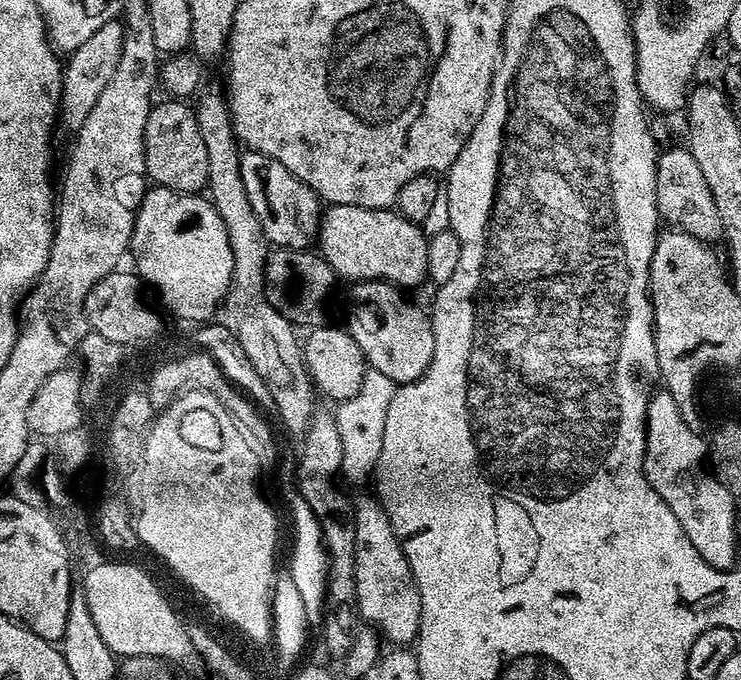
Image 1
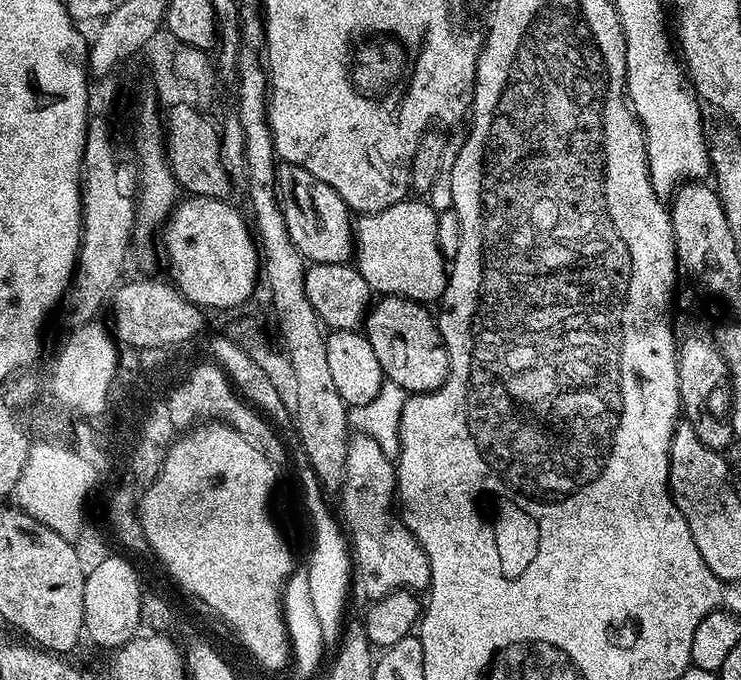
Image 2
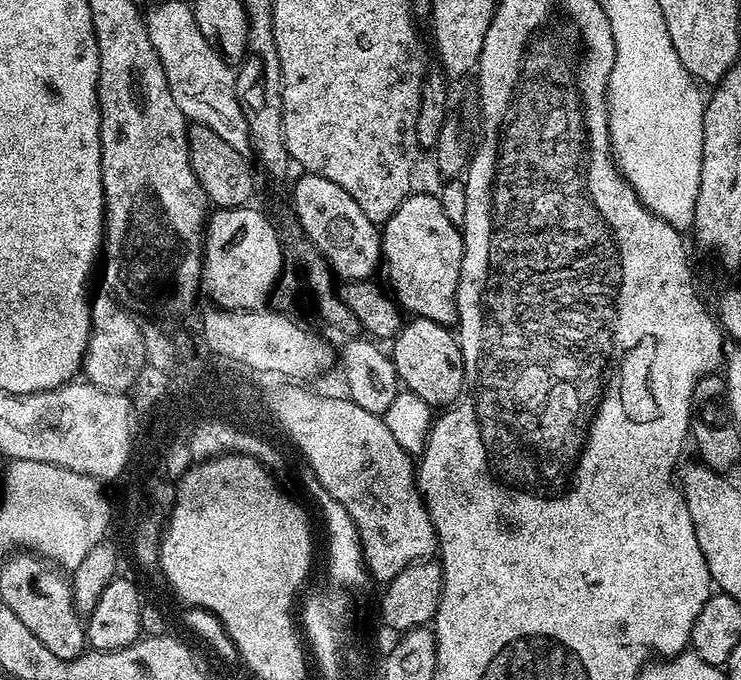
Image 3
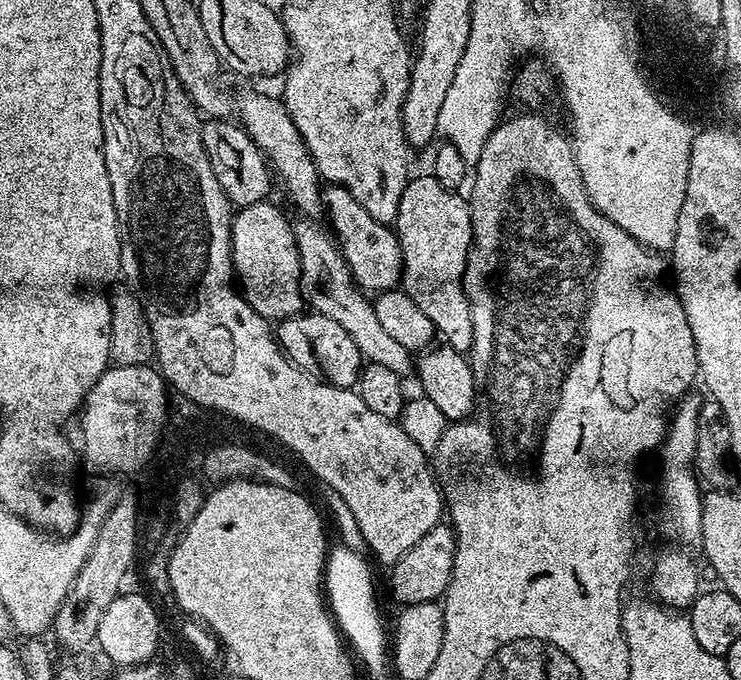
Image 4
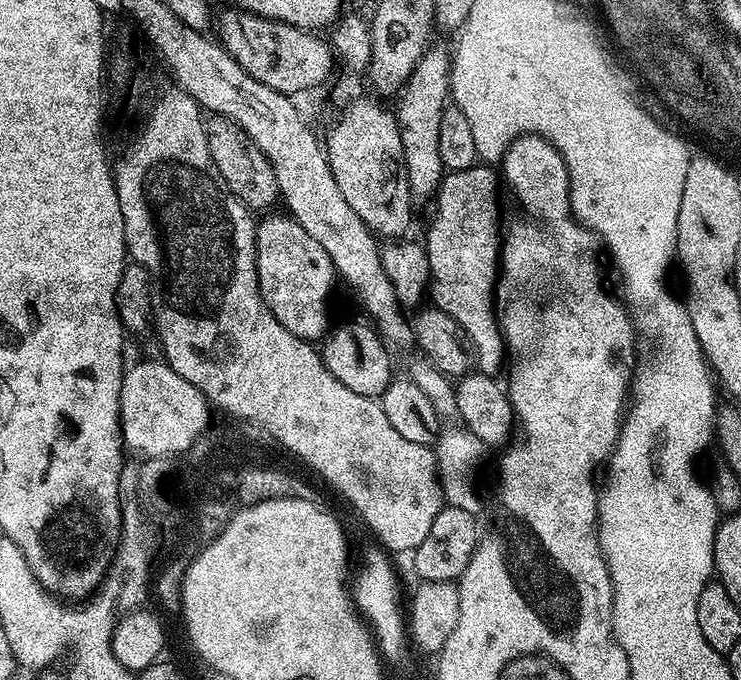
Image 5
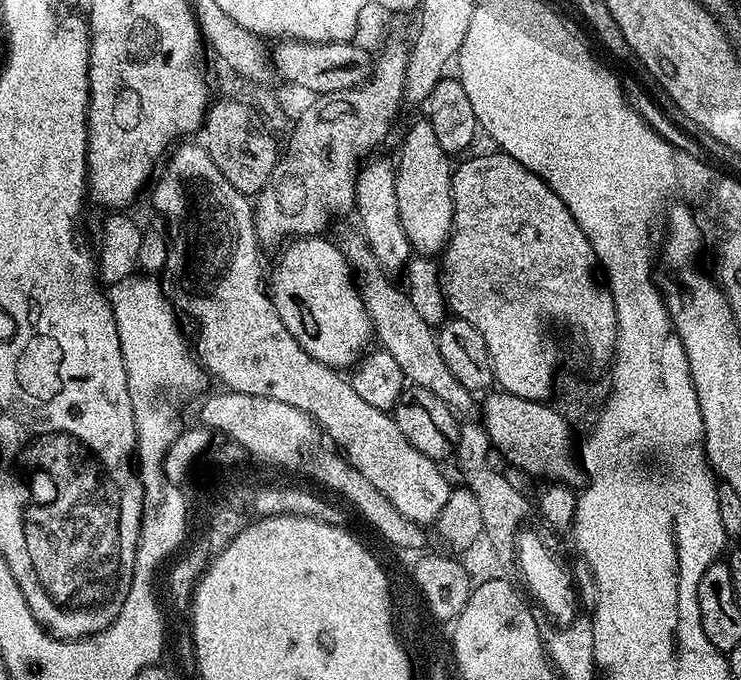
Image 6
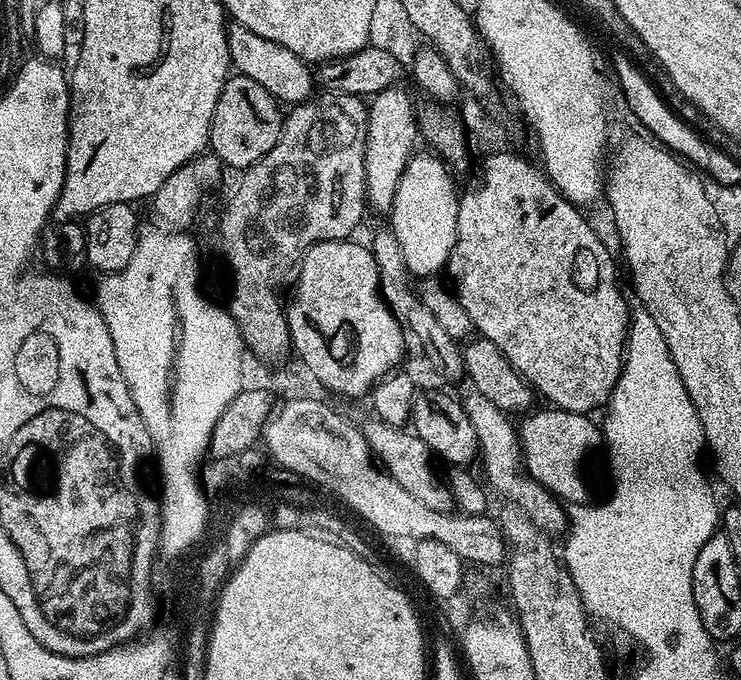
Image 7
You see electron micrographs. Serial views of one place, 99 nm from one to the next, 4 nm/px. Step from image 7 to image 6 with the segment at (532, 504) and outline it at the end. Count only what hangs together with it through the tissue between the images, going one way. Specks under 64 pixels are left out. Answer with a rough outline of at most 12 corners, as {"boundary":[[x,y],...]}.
{"boundary":[[362,238],[346,244],[379,347],[457,414],[477,397]]}

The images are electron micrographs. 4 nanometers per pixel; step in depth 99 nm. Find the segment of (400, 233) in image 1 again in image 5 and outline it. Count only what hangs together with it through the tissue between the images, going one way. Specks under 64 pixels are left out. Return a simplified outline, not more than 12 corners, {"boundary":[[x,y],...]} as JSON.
{"boundary":[[488,166],[440,179],[422,243],[430,300],[487,376],[494,315],[500,188]]}

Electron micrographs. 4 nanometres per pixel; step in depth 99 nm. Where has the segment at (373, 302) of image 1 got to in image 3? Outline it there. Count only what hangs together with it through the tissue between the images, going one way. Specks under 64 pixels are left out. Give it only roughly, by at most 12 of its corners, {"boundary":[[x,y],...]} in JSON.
{"boundary":[[412,318],[391,341],[400,383],[431,406],[464,391],[451,327]]}

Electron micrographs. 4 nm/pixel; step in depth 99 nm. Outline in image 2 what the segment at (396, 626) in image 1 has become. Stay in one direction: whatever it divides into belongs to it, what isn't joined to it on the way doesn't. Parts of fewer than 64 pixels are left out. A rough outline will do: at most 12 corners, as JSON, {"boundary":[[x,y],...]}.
{"boundary":[[349,439],[338,485],[365,601],[424,590],[430,562],[394,511],[394,460]]}

